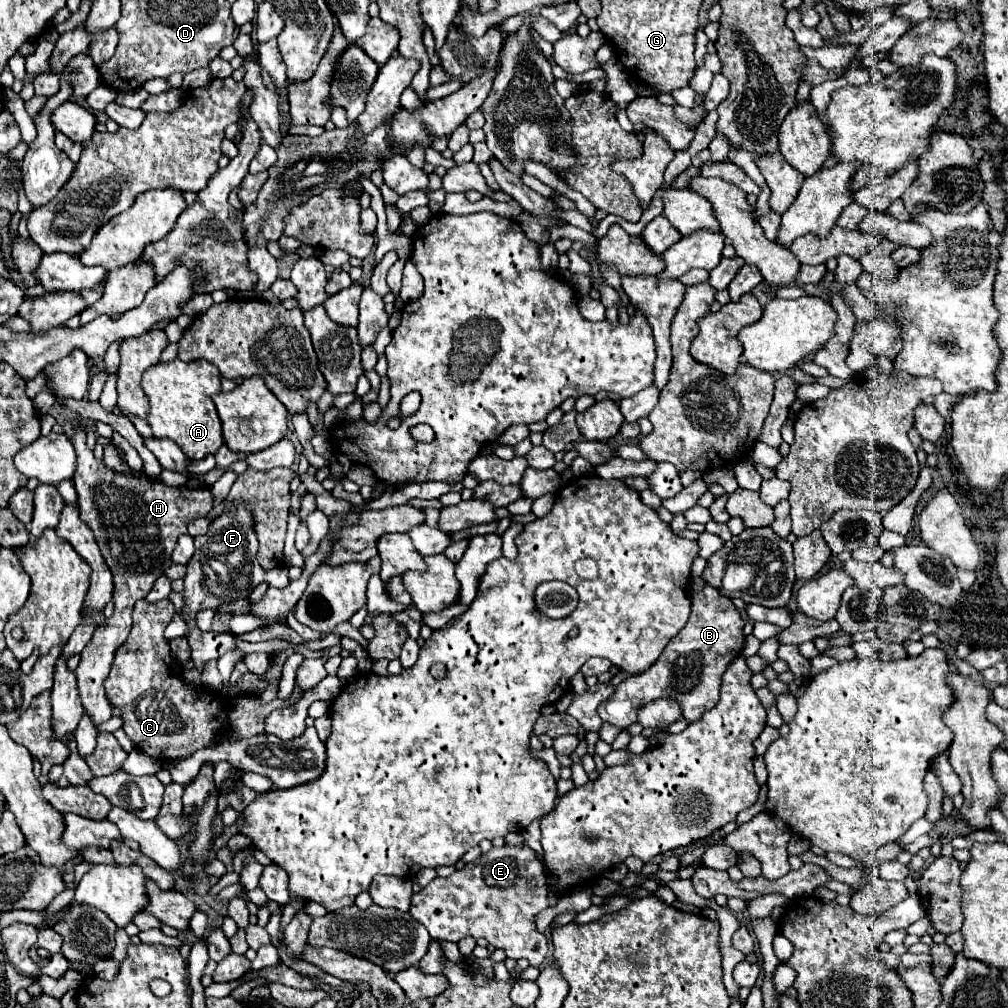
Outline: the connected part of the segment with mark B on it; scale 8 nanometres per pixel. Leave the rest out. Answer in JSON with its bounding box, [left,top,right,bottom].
[599,585,745,729]

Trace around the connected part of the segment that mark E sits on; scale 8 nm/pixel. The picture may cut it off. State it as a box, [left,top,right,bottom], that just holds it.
[409,845,549,965]

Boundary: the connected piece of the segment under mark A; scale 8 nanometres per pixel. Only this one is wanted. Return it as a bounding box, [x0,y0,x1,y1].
[141,359,223,459]

